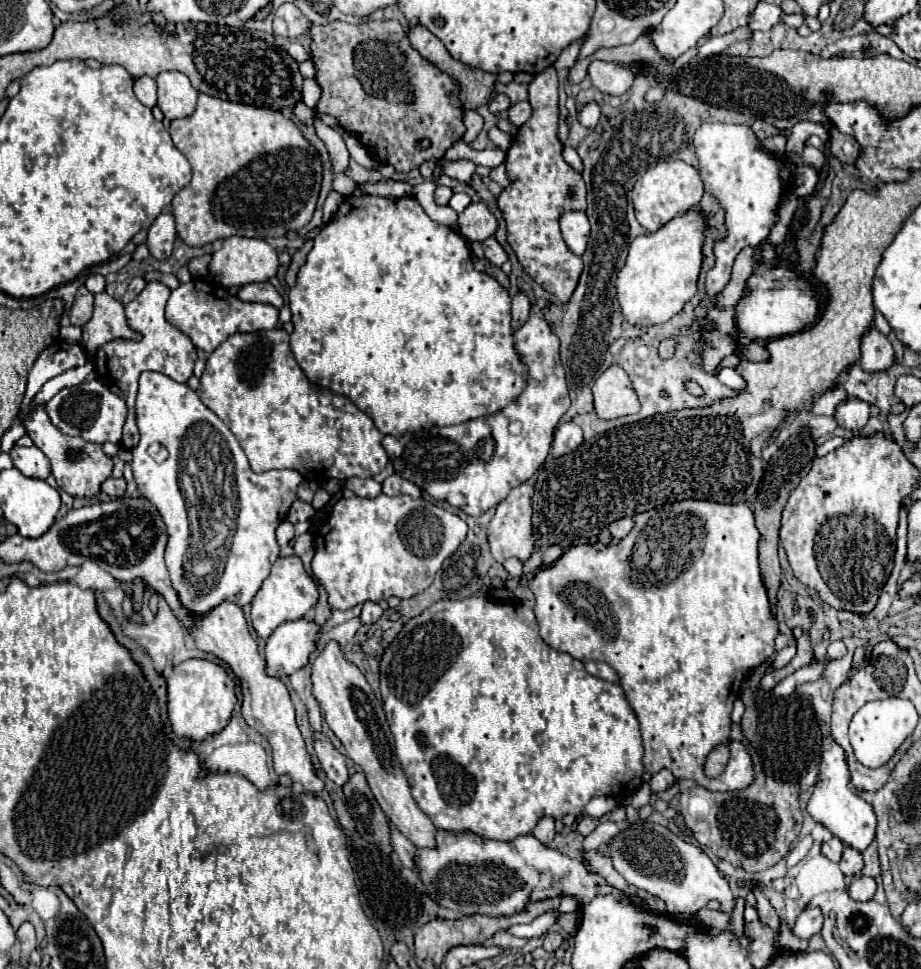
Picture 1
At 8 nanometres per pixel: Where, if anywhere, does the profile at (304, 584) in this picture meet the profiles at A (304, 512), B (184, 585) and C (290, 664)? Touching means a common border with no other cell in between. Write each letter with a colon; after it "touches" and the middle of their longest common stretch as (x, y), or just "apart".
A: apart
B: touches (264, 578)
C: touches (282, 622)

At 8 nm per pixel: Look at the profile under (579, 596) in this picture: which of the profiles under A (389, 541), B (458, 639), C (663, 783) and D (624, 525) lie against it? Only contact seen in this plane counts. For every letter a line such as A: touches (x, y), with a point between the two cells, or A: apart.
A: apart
B: touches (638, 724)
C: touches (666, 769)
D: touches (630, 530)

